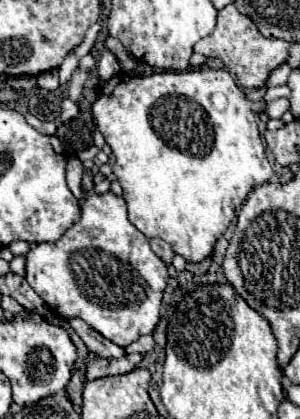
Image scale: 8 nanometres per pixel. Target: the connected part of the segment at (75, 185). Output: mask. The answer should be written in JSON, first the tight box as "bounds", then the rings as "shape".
{"bounds":[67,158,85,202],"shape":[[[71,158],[67,162],[67,184],[69,184],[69,190],[73,192],[73,196],[79,202],[83,202],[83,198],[85,198],[85,192],[81,190],[81,174],[83,174],[81,160],[79,158]]]}

